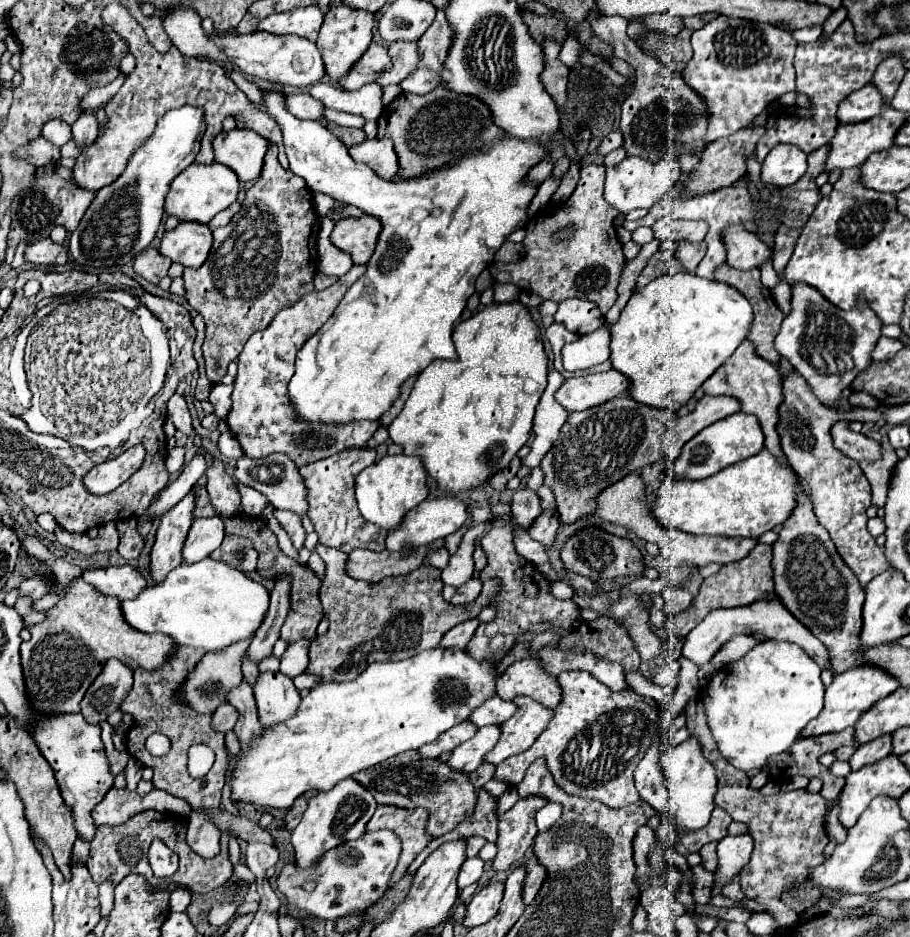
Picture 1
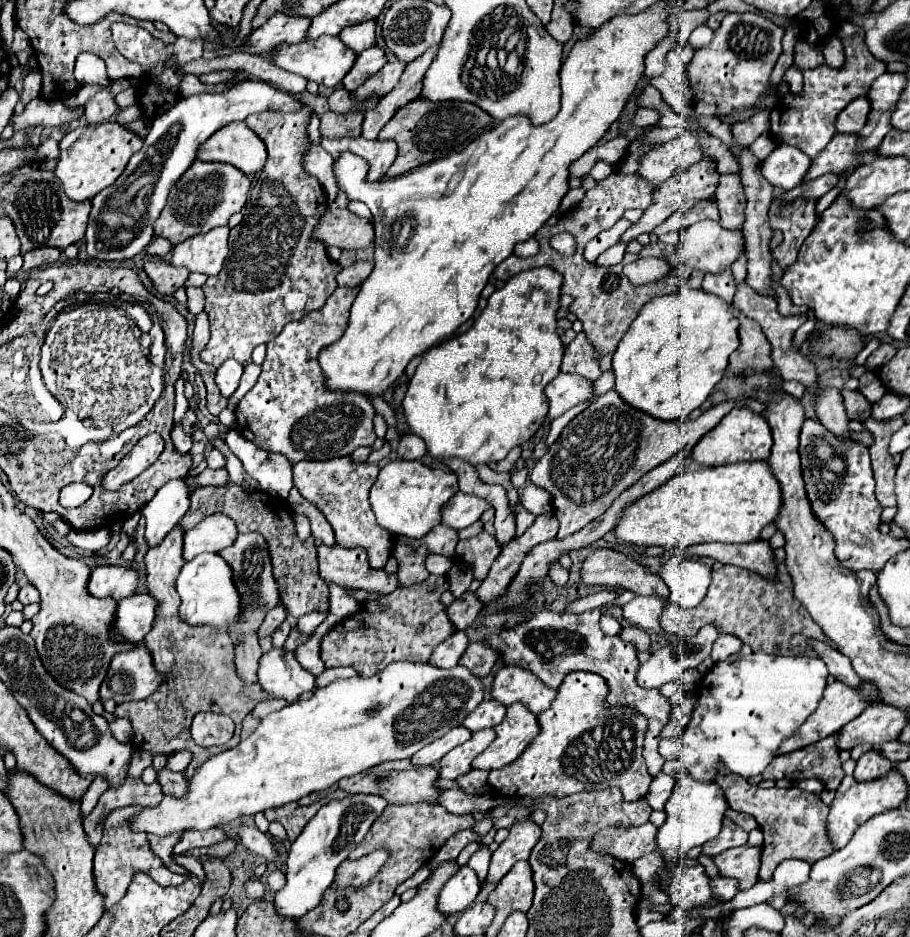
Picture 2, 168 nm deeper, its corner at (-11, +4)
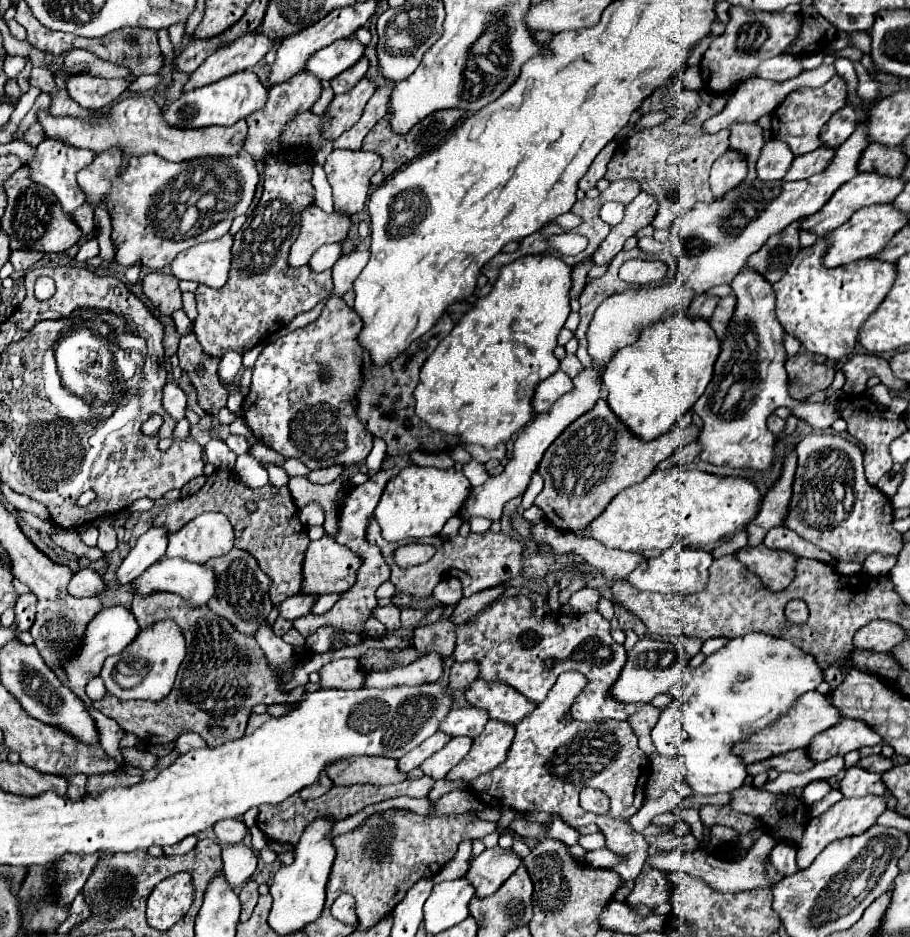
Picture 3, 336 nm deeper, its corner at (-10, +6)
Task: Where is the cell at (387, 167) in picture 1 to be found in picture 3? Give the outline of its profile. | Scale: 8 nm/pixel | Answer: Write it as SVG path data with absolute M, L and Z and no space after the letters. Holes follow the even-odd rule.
M334 149L324 163L334 195L334 209L348 215L362 211L370 189L370 179L380 165L382 157L378 157L378 153L364 149Z

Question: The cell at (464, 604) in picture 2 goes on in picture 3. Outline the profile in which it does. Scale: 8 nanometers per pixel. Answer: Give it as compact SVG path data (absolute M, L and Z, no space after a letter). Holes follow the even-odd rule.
M440 617L436 623L422 625L414 631L414 647L420 653L438 651L442 657L448 657L454 653L456 637L454 637L454 621L450 617Z

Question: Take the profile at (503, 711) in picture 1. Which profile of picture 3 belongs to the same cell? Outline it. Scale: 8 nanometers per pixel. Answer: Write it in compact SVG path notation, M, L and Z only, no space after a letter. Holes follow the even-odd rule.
M464 707L464 709L452 709L446 719L440 725L440 731L458 737L458 735L468 735L468 737L478 737L486 725L490 715L486 709L474 709L474 707Z

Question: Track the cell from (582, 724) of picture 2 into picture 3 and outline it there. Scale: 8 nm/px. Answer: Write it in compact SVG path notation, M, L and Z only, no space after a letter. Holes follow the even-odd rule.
M566 671L558 677L548 697L516 725L516 737L508 751L508 759L496 769L470 781L470 789L488 807L502 805L516 811L546 811L560 813L564 823L580 829L596 823L606 835L606 847L610 851L628 855L616 871L626 879L634 881L648 857L648 843L644 837L624 821L634 815L644 803L644 789L648 781L648 757L638 747L638 737L628 721L604 719L594 723L566 721L572 703L578 693L586 687L586 677L582 673ZM582 787L594 787L606 791L610 797L610 817L602 817L584 811L579 805Z

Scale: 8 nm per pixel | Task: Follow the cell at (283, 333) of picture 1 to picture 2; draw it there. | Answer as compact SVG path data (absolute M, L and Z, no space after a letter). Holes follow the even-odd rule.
M337 287L333 295L327 299L325 307L313 313L307 313L299 321L287 323L279 337L267 343L267 357L261 365L261 375L257 385L239 401L235 415L237 415L237 431L243 437L249 437L257 447L273 453L283 453L291 463L299 463L301 459L309 461L329 461L351 455L357 447L369 447L375 443L373 431L373 417L375 409L367 395L353 393L353 391L331 391L325 387L325 377L319 365L319 353L343 337L347 323L349 323L349 309L359 289Z

